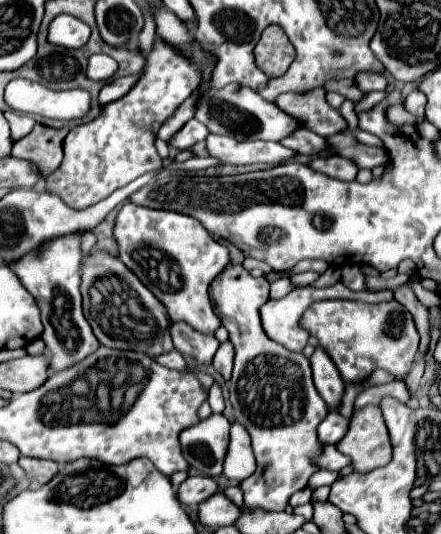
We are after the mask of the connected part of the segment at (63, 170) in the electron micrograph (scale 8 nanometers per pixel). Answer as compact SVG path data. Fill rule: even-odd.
M156 37L136 87L132 87L128 95L104 105L94 121L70 129L64 139L64 159L60 167L48 175L46 191L60 195L60 199L72 209L84 209L106 199L112 191L136 177L160 169L162 157L154 145L158 129L200 85L200 81L200 65L192 63L188 55L172 49L164 39Z

